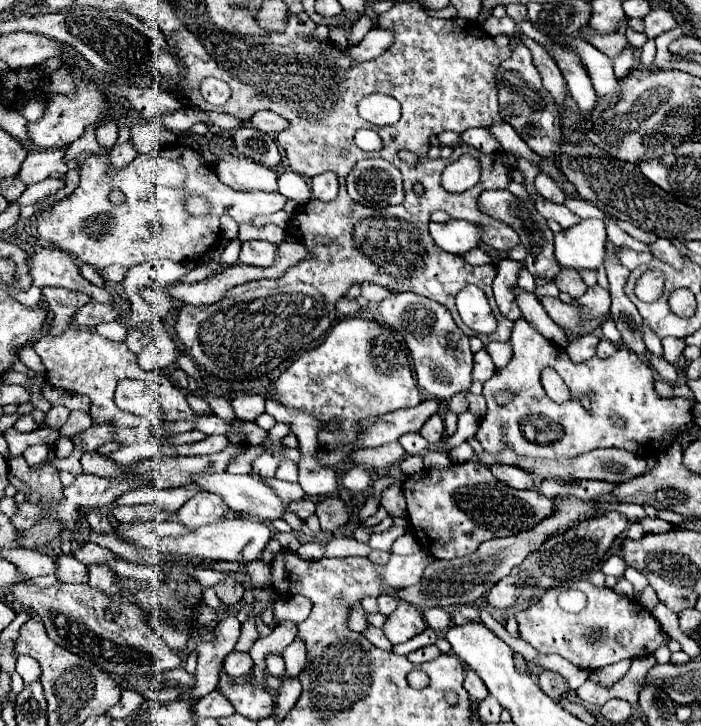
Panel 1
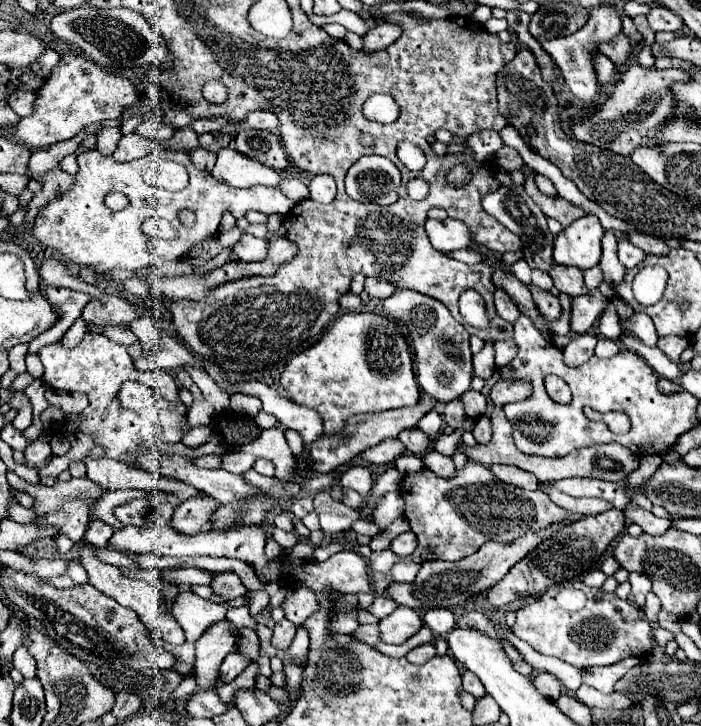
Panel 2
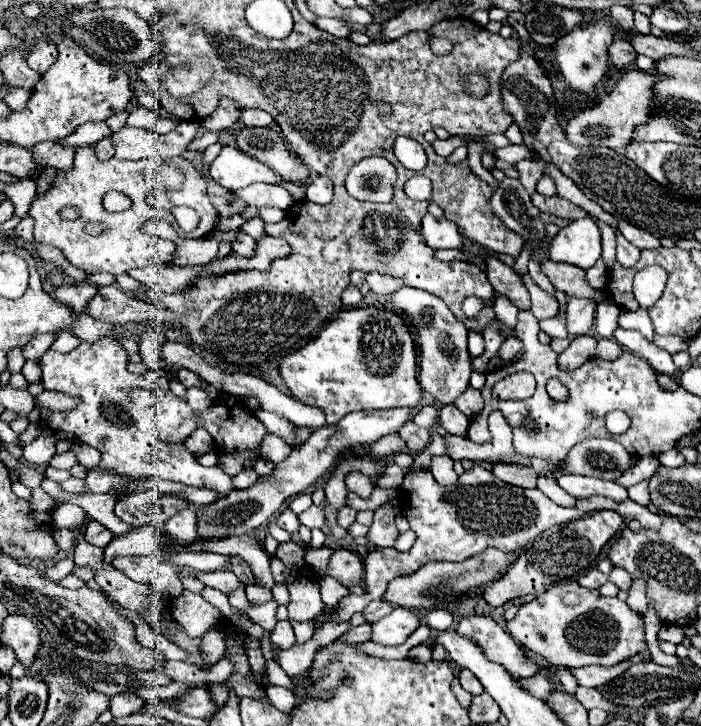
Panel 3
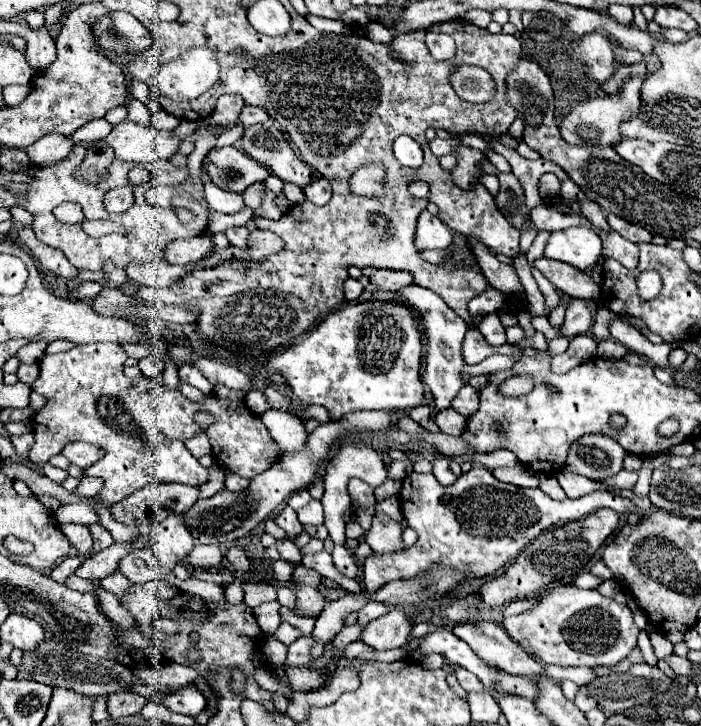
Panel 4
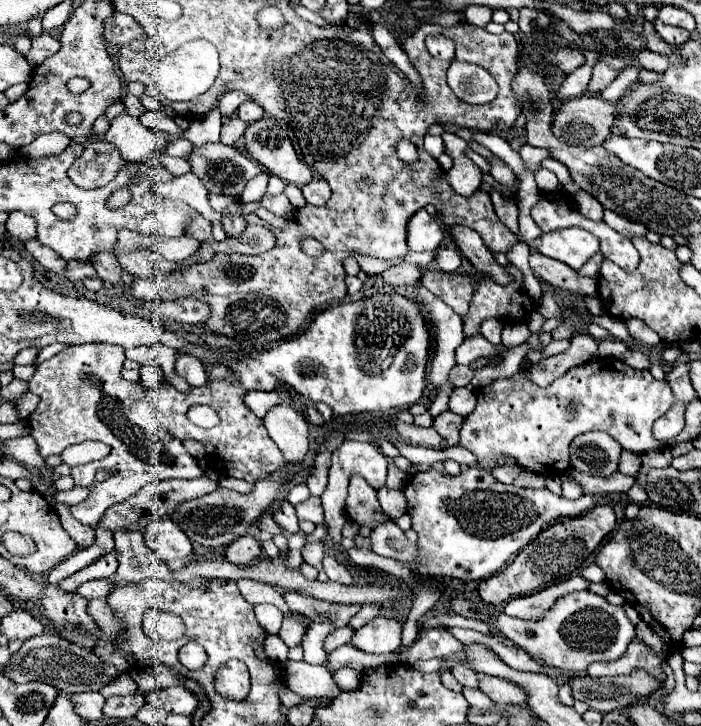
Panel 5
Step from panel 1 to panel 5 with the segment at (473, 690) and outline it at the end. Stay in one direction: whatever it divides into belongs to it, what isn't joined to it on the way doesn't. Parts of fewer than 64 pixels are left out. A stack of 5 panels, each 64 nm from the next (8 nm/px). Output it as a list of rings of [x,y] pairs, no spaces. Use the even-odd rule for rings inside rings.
[[[454,664],[454,666],[450,666],[450,672],[452,672],[452,676],[454,676],[462,686],[478,688],[476,672],[472,672],[468,666],[464,666],[464,664]]]

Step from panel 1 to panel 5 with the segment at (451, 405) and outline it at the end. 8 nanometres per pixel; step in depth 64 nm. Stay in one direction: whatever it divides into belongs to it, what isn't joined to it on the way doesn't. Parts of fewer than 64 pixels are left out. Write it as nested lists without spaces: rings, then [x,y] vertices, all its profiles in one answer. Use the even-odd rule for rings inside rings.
[[[446,410],[438,418],[434,418],[434,424],[432,426],[444,438],[444,446],[442,448],[448,448],[448,446],[456,446],[458,444],[460,424],[462,424],[462,416],[458,416],[458,414],[450,412],[450,410]]]

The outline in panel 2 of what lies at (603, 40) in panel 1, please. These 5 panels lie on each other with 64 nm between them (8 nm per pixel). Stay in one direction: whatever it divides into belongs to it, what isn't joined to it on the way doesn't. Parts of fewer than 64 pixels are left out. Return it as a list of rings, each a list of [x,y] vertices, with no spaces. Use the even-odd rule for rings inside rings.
[[[620,34],[620,36],[612,38],[610,42],[604,42],[600,46],[600,52],[604,56],[608,56],[616,66],[620,66],[620,64],[626,64],[628,62],[628,56],[632,52],[632,44],[630,44],[630,40],[626,36]]]

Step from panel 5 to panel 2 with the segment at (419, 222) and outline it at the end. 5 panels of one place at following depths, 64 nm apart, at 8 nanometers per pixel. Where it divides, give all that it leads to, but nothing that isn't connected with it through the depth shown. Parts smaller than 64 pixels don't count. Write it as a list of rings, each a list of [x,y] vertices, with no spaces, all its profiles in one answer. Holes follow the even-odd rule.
[[[428,218],[424,228],[430,238],[430,244],[440,252],[468,248],[470,240],[472,240],[466,224],[460,220],[452,220],[452,218],[432,220],[432,218]]]

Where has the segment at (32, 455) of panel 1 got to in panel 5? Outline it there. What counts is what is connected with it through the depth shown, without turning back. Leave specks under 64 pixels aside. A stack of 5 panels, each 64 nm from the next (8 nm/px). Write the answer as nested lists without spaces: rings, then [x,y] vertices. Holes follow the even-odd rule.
[[[76,344],[64,348],[50,360],[36,366],[34,376],[28,382],[30,392],[40,396],[38,408],[30,414],[30,428],[36,444],[40,446],[42,456],[62,454],[64,448],[72,444],[80,444],[84,440],[100,440],[112,446],[110,456],[88,462],[80,466],[72,466],[74,486],[88,488],[90,494],[78,506],[72,506],[70,512],[82,524],[96,524],[104,510],[112,504],[124,502],[134,496],[142,486],[156,480],[170,478],[196,478],[202,476],[202,468],[198,462],[186,452],[178,438],[172,438],[168,432],[162,438],[136,438],[134,424],[128,418],[128,410],[132,402],[142,396],[144,388],[138,382],[128,382],[122,378],[120,370],[124,364],[124,348],[114,344]],[[98,468],[114,468],[114,474],[104,484],[94,480]]]

